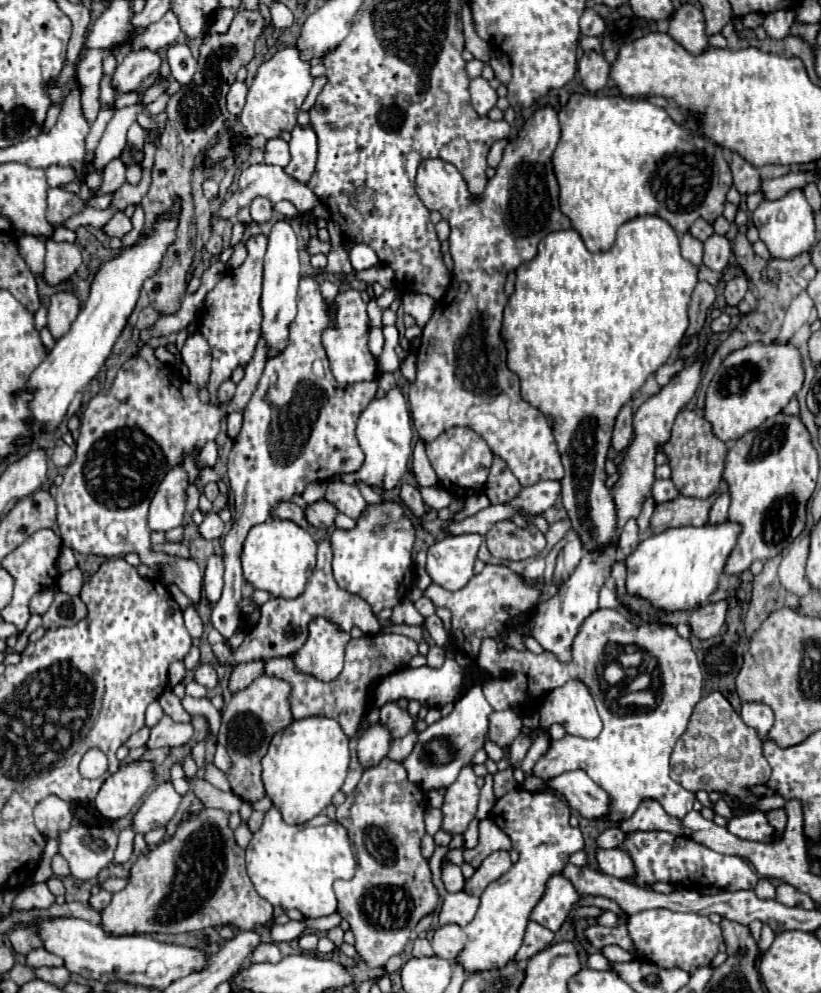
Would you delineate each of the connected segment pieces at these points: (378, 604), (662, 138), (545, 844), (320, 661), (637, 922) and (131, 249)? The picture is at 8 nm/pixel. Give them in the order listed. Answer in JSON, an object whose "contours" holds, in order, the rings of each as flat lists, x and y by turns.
{"contours":[[[398,502,368,504,352,530,336,530,330,536,334,552,332,570,338,586,364,598,376,614,384,608,394,608,412,584,414,540,414,526]],[[572,94,570,102,558,112,558,120,560,120,562,136,560,136,560,142,558,142,558,146,552,154,552,168,554,168,554,176,558,180,558,186,560,186,560,210,562,210,562,214,566,214,570,218,572,228,582,236,582,240,584,240,584,244,590,252,610,250,614,240,616,240,618,228,624,222,636,218,638,214,656,214,656,216,664,218,678,234,684,234,696,218,704,218,708,222,714,222,714,218,722,214,722,208,724,208,724,202,726,202,726,192,732,186,730,166,728,166,720,146,704,140,700,134,692,136,692,128,696,128,694,120,686,120,682,126,678,126,678,124,672,122,672,118,666,114,664,108,650,104,646,98,630,98,622,95,597,96,596,94]],[[522,788,510,790,506,796,502,796,496,806,490,812,490,818,508,834,508,838,512,840,514,850,520,852,520,860,516,864,512,864,512,868,502,874,498,880,494,880,480,896,480,908,474,916,474,920,464,926,464,932,468,936,468,942,464,946,464,952,460,952,458,962,464,964,464,968,468,968,468,972,476,972,476,970,484,970,484,968,498,968,500,964,506,964,508,960,512,960,518,952,518,948,522,946,522,938,524,938,524,930,530,922,530,914,534,910,534,906,540,902,540,898,544,896,546,884,554,874,560,874,566,866,568,866,568,858,584,848,584,838,580,828,572,828,568,818,570,818,570,808,564,802,564,798,558,798,558,794,552,792,528,792]],[[314,618,308,624,304,646,290,658,300,674,310,674,320,682,332,682,342,672,348,642,350,632,344,632,326,618]],[[644,910,628,918,628,936,634,942,634,950,638,958,648,960,660,968,682,968,688,974,692,974,696,968,710,964,712,958,718,954,718,946,722,944,722,930,720,924,714,924,708,920,708,916,692,914,692,912,672,912,672,910]],[[174,198,172,206,156,218,152,232,142,234,134,246,124,246,116,258,100,264,90,286,90,296,82,306,78,318,74,320,70,332,56,342,56,346,48,352,46,360,32,372,28,382,28,388,32,388,34,392,32,416,40,424,44,424,44,432,58,428,76,392,80,392,104,366,106,358,110,356,112,344,120,336,124,324,128,322,138,302,142,284,160,270,168,246,174,244,176,240,180,212,182,212,182,200]]]}

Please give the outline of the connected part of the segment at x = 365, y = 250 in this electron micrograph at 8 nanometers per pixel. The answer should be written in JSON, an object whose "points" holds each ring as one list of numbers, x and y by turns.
{"points":[[356,244,350,252,350,262,354,266,354,270,368,270,372,266,378,264,378,256,376,252,372,252,372,248,368,248,366,244]]}

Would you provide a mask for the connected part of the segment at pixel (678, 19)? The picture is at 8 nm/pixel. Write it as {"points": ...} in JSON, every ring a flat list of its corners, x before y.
{"points":[[682,4,670,20,670,36,682,44,690,54,698,56,710,48,704,32,704,14,694,4]]}

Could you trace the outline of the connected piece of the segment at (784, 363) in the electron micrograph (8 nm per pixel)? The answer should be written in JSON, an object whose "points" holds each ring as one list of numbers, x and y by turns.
{"points":[[754,342,740,350,734,350,714,374,708,392,704,416,712,424,712,430,720,440,730,442,744,436,752,428,758,428,766,418,780,414,792,396,800,392,804,384,802,354,792,344,762,344]]}

